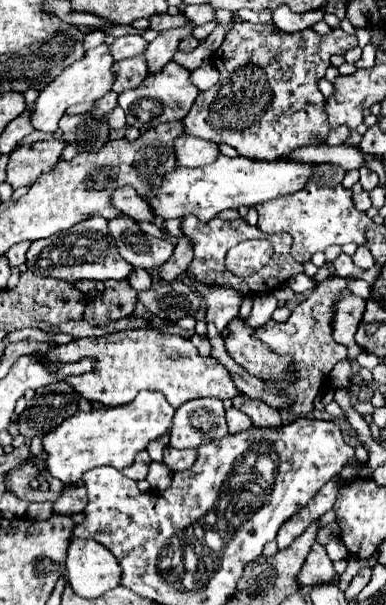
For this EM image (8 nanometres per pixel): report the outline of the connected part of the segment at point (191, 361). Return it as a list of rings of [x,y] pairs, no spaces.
[[[139,328],[125,330],[117,334],[107,334],[101,338],[77,338],[53,354],[41,354],[49,362],[75,362],[83,356],[95,356],[97,366],[89,374],[67,378],[67,382],[87,400],[97,400],[105,406],[121,406],[131,402],[139,390],[159,390],[165,394],[167,402],[173,408],[179,408],[183,402],[195,398],[235,398],[241,392],[235,388],[235,382],[229,370],[217,362],[213,356],[201,356],[189,338],[179,334],[163,334],[157,328]]]

